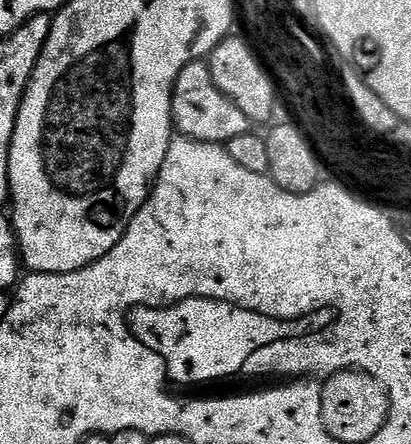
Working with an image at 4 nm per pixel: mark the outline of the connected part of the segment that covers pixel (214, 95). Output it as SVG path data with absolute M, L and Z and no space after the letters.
M196 60L178 74L172 88L172 122L181 137L207 144L228 145L230 138L250 131L250 121L238 106L212 81L212 72L204 60Z

